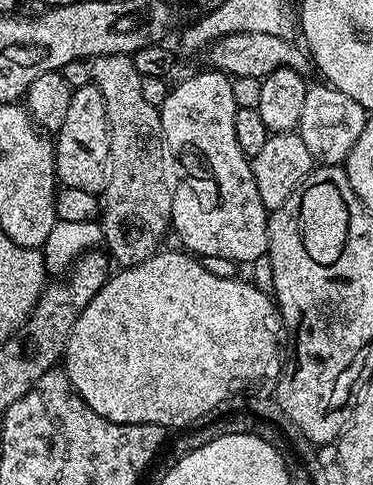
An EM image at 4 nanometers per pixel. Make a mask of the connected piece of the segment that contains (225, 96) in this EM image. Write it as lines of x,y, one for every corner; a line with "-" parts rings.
207,71
208,73
196,73
193,77
188,77
185,81
180,81
177,85
173,84
168,90
166,99
158,108
160,110
160,122
162,123
162,153
166,168
174,178
172,185
172,224
174,233
180,236
180,241
187,252
200,259
208,257
221,257
224,261
256,261
265,256
268,251
268,218
270,211
262,203
262,195
258,195
258,183
254,183
252,174
252,162
244,154
242,147
238,147
238,135
234,135
234,115
238,108
236,93
232,90
233,82
229,74
219,71

